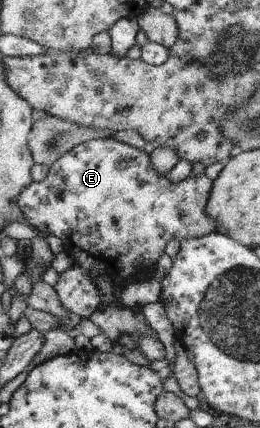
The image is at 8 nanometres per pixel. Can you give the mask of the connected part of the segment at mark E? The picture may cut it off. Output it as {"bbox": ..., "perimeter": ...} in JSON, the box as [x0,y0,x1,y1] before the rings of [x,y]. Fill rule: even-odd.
{"bbox":[18,137,216,318],"perimeter":[[[112,137],[94,138],[75,145],[72,149],[69,149],[66,153],[62,153],[60,157],[52,161],[48,167],[47,174],[39,182],[31,181],[30,185],[26,185],[26,187],[22,189],[22,193],[18,196],[18,209],[20,209],[26,224],[36,229],[38,232],[58,237],[62,242],[63,251],[68,253],[68,257],[72,259],[72,265],[70,265],[70,268],[58,275],[58,280],[52,287],[61,303],[61,306],[72,313],[76,313],[78,317],[88,318],[90,312],[98,307],[98,305],[101,305],[100,292],[96,285],[90,280],[89,273],[92,270],[97,271],[98,269],[104,269],[106,271],[111,271],[112,277],[109,277],[109,279],[114,279],[114,283],[118,283],[118,285],[122,285],[124,281],[130,283],[132,282],[130,277],[132,277],[133,270],[136,269],[136,271],[138,271],[138,269],[141,269],[142,267],[154,266],[157,259],[161,255],[164,255],[164,245],[166,245],[168,241],[176,240],[180,243],[180,241],[184,241],[184,239],[192,239],[208,235],[208,233],[214,232],[214,229],[216,229],[216,220],[210,219],[210,217],[204,213],[204,205],[206,201],[208,201],[208,193],[210,193],[212,185],[210,179],[204,176],[204,174],[200,174],[199,176],[194,177],[188,176],[182,179],[182,181],[172,183],[172,181],[169,181],[168,173],[160,175],[160,173],[152,171],[150,157],[148,154],[144,153],[142,149],[130,147],[130,145],[116,141],[116,139]]]}

